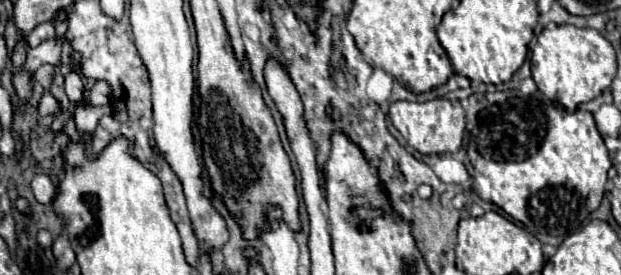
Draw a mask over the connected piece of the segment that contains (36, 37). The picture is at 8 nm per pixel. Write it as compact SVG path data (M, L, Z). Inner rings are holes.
M41 23L41 25L37 25L37 27L27 35L27 45L35 47L35 45L39 45L39 43L43 43L43 41L53 39L53 37L55 37L55 27L53 27L53 23Z

